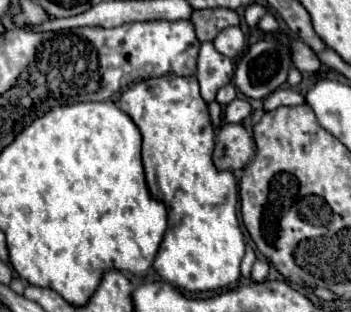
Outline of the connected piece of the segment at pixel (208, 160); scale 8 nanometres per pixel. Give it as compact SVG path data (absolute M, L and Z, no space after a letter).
M166 73L134 83L120 95L118 107L126 115L130 115L130 119L138 125L142 133L142 159L148 189L156 199L162 199L162 203L168 209L168 229L154 259L154 269L168 283L176 283L180 289L188 291L212 291L234 285L240 279L240 261L244 257L244 237L236 219L238 183L232 171L220 171L214 167L214 129L210 125L208 105L200 95L196 75L180 77L174 73Z

